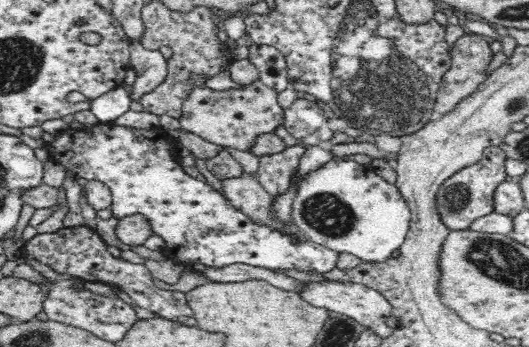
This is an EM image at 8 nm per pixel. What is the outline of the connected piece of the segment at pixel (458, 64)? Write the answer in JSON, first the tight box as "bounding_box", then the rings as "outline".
{"bounding_box":[433,34,493,116],"outline":[[[464,34],[459,37],[449,49],[451,58],[451,69],[444,73],[440,87],[438,89],[435,106],[433,111],[435,116],[443,116],[452,111],[465,97],[477,90],[477,87],[486,81],[490,75],[487,70],[493,58],[493,52],[490,50],[490,43],[486,42],[481,35]]]}

